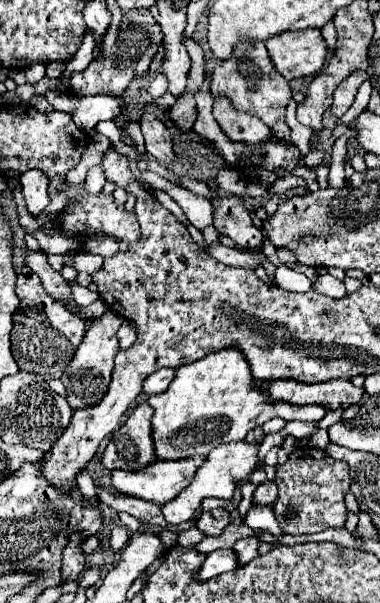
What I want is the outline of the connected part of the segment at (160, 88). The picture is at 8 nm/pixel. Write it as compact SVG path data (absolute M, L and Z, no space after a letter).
M158 74L149 87L149 96L159 98L163 96L168 89L168 80L163 74Z

